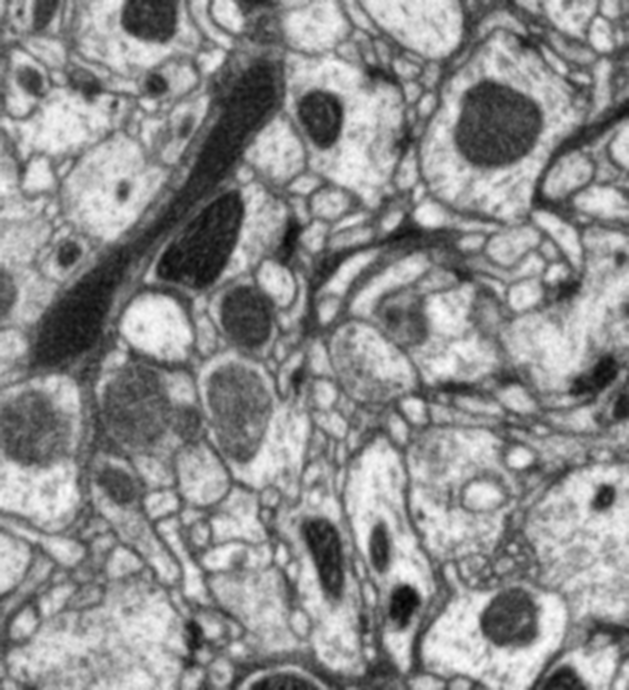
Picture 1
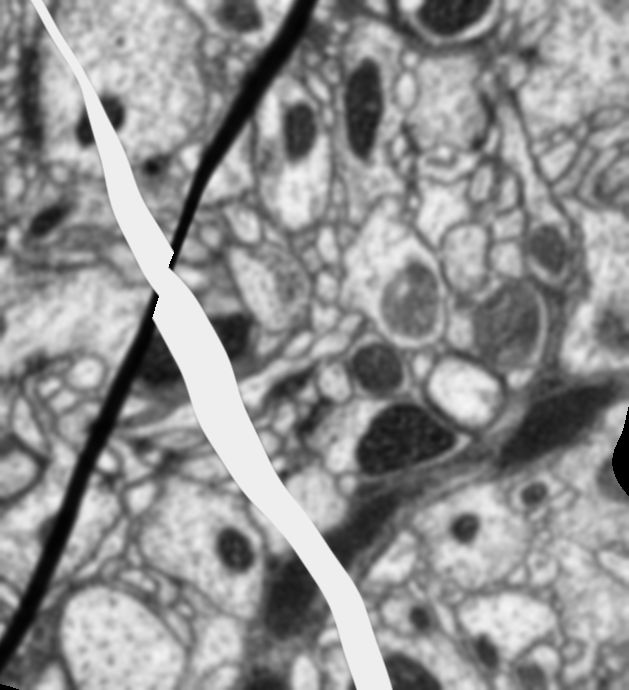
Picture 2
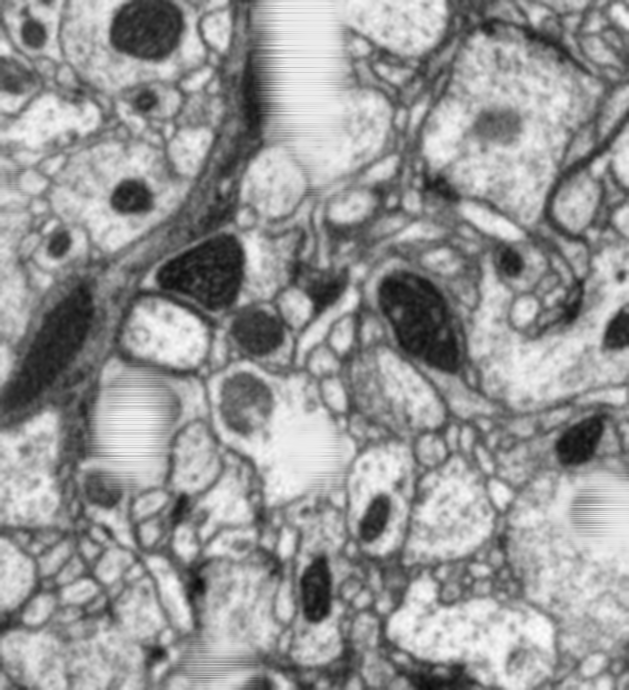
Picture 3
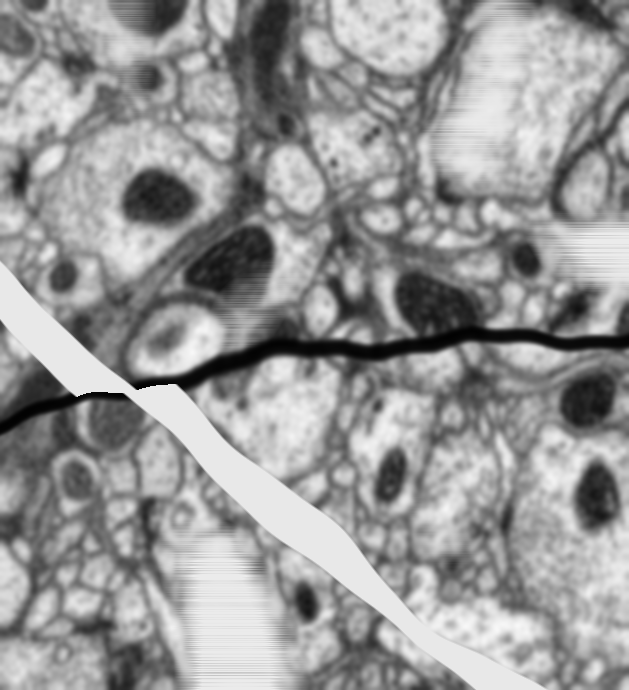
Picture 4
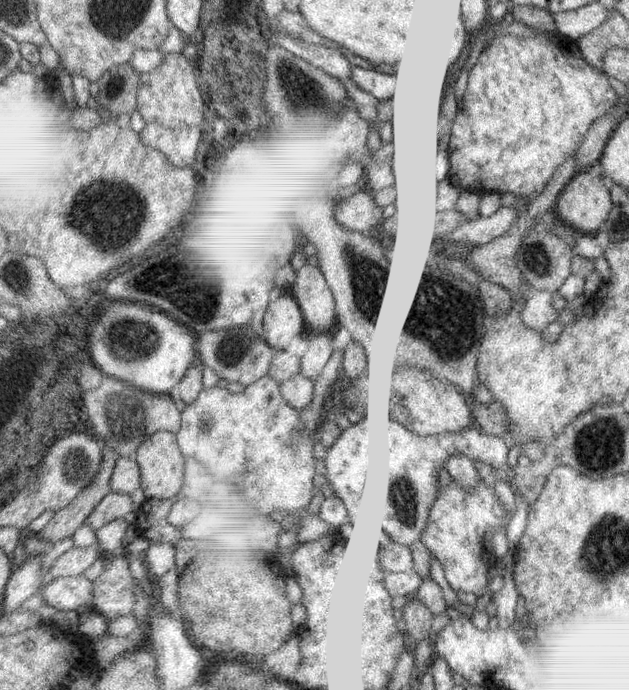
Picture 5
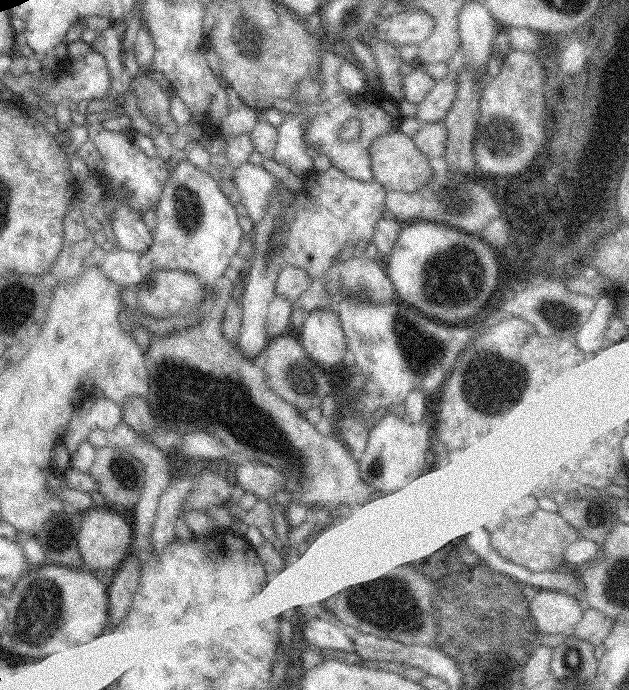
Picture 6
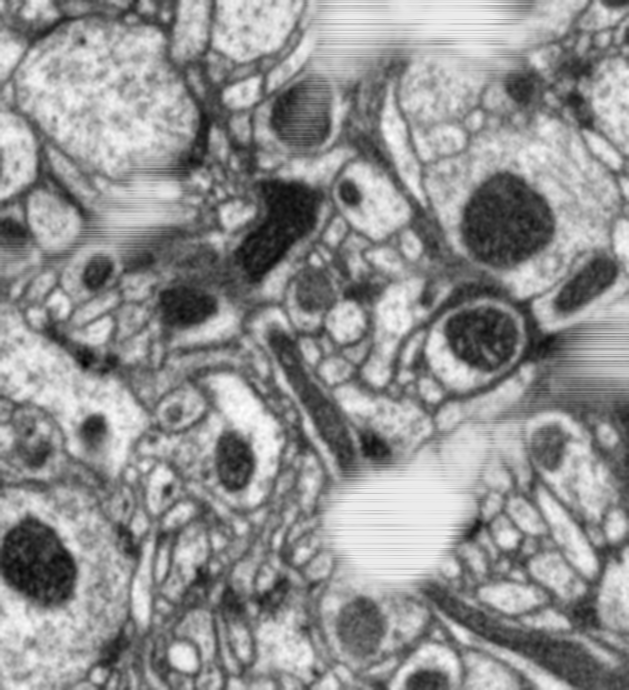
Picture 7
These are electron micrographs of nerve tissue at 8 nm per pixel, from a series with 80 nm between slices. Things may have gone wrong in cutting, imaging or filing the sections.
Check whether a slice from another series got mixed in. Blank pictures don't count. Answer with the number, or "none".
none

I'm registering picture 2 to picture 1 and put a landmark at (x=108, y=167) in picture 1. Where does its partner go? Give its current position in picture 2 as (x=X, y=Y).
(x=473, y=559)

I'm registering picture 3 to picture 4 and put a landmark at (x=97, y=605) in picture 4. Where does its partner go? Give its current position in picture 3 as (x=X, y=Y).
(x=103, y=597)

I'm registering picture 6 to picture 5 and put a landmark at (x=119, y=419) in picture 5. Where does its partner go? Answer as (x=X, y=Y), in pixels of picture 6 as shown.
(x=457, y=194)

